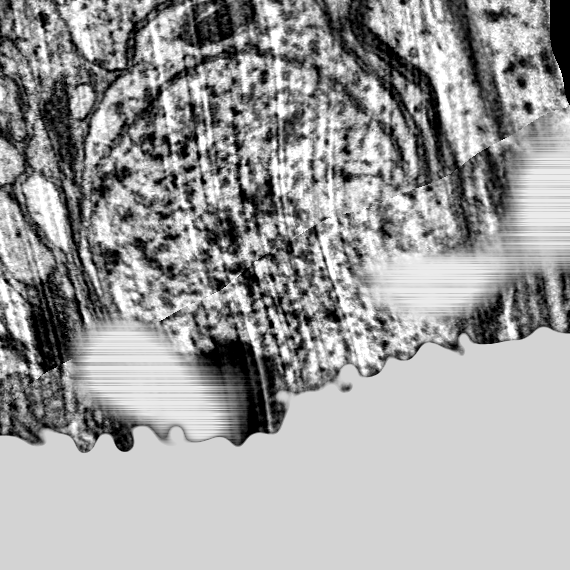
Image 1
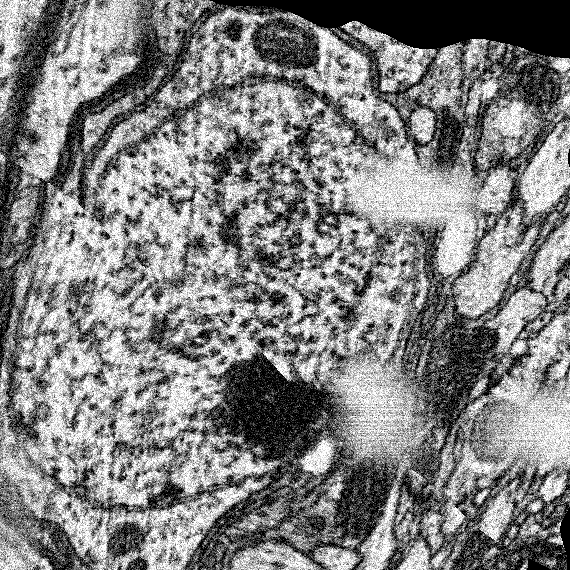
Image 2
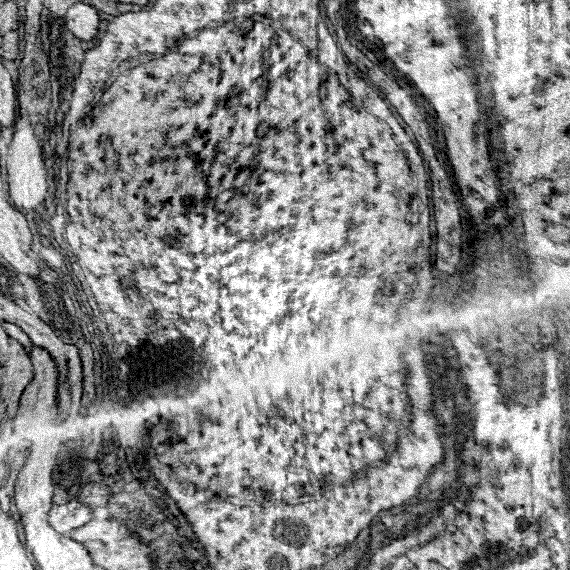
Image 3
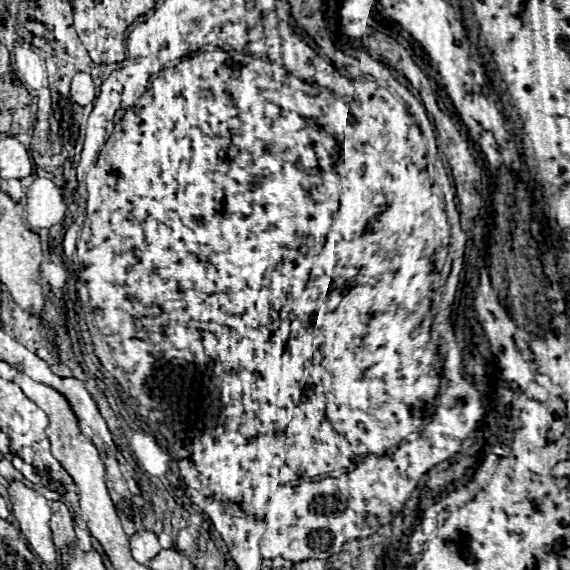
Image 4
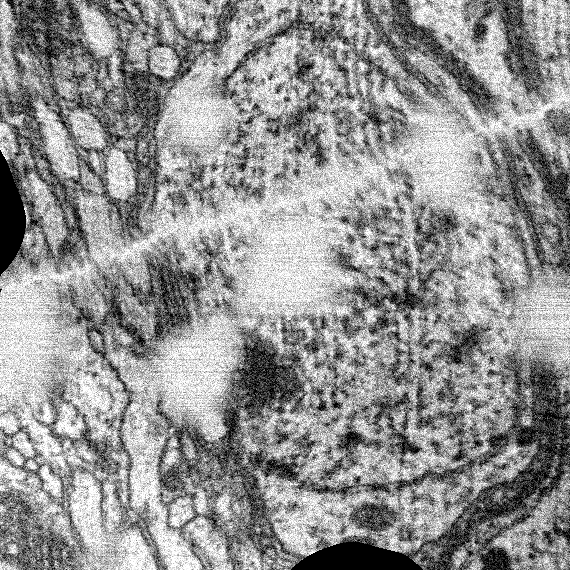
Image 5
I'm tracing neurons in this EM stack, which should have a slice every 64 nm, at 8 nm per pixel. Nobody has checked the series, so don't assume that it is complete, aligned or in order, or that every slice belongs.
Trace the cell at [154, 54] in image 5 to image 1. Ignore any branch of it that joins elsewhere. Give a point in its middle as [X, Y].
[81, 103]

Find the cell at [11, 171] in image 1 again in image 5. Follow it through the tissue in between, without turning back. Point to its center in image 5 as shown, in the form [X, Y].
[89, 133]

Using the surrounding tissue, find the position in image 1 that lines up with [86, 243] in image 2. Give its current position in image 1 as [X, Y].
[410, 244]

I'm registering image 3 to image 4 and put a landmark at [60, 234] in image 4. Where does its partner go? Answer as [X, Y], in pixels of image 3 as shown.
[46, 217]

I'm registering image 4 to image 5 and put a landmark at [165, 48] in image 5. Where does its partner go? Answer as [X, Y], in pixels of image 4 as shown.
[81, 72]

